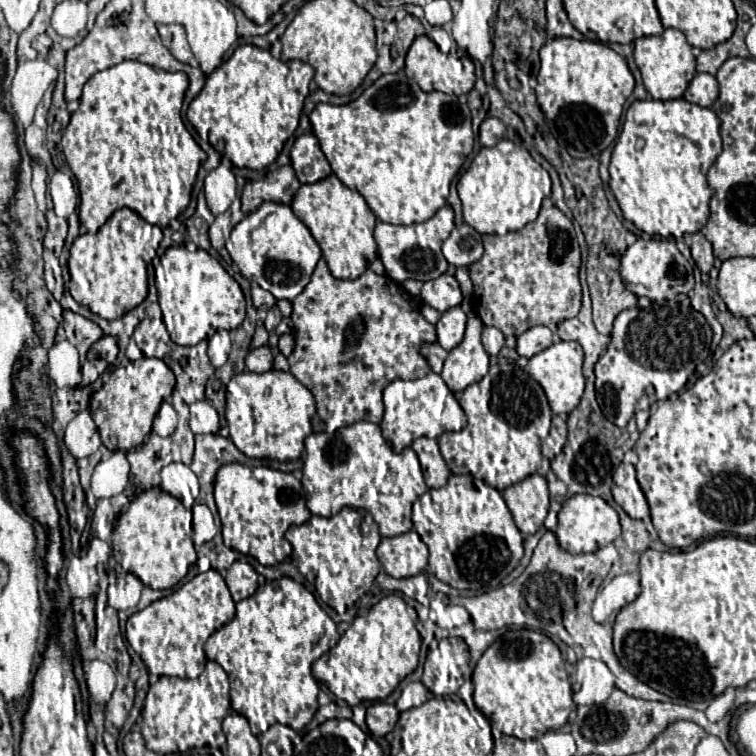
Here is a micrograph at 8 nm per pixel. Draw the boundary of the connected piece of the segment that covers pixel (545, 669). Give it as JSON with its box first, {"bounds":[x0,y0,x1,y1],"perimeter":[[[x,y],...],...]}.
{"bounds":[472,629,576,739],"perimeter":[[[518,629],[518,631],[506,631],[502,637],[498,637],[476,663],[472,683],[474,683],[476,707],[490,719],[490,723],[494,723],[498,731],[502,731],[504,735],[518,737],[518,739],[538,739],[546,731],[560,729],[568,721],[568,715],[576,709],[572,701],[570,675],[566,671],[562,653],[540,631]]]}

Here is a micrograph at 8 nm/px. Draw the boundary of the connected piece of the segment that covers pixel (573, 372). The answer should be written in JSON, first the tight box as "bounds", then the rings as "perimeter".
{"bounds":[526,341,584,415],"perimeter":[[[556,341],[552,347],[548,347],[546,351],[540,351],[538,355],[534,355],[528,361],[526,371],[542,385],[542,389],[548,397],[548,403],[552,405],[554,415],[570,413],[572,409],[576,409],[580,405],[580,399],[584,393],[582,361],[584,361],[584,351],[576,341]]]}

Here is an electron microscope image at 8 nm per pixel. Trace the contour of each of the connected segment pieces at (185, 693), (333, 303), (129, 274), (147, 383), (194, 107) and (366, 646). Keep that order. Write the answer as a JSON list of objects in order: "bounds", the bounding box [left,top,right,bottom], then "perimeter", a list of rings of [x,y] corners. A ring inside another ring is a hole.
[{"bounds":[141,661,230,755],"perimeter":[[[214,661],[206,663],[204,673],[196,681],[160,677],[158,683],[150,685],[141,713],[146,747],[160,755],[184,753],[200,747],[222,747],[226,743],[222,719],[230,713],[228,689],[226,671]]]},{"bounds":[288,259,436,433],"perimeter":[[[320,259],[310,283],[292,301],[292,323],[294,323],[294,339],[296,347],[288,357],[290,373],[312,391],[316,399],[316,415],[312,417],[314,433],[326,431],[334,433],[336,429],[348,427],[356,421],[372,421],[380,423],[384,405],[382,391],[394,379],[416,379],[430,373],[430,365],[426,357],[420,353],[422,343],[436,343],[434,325],[430,325],[420,309],[416,299],[402,289],[402,285],[394,283],[386,275],[376,275],[368,269],[362,277],[354,281],[334,279],[326,267],[326,261]]]},{"bounds":[70,209,163,319],"perimeter":[[[118,209],[98,233],[80,235],[70,249],[70,295],[104,319],[124,317],[148,295],[146,267],[157,255],[163,232],[160,227],[144,222],[138,213]]]},{"bounds":[90,359,176,451],"perimeter":[[[140,359],[128,363],[126,367],[116,367],[108,381],[90,397],[90,413],[98,427],[102,443],[110,451],[130,451],[136,445],[144,443],[144,439],[152,431],[152,423],[158,415],[160,405],[172,395],[176,385],[174,373],[162,359]]]},{"bounds":[186,45,314,169],"perimeter":[[[242,45],[234,51],[234,55],[224,61],[222,67],[214,69],[214,73],[206,79],[200,95],[190,103],[186,117],[198,131],[200,139],[208,141],[212,147],[224,143],[222,157],[230,159],[236,167],[248,169],[264,169],[276,161],[284,143],[298,127],[298,119],[304,107],[304,99],[310,91],[310,81],[314,77],[314,69],[302,61],[280,61],[274,59],[268,51],[256,45]]]},{"bounds":[312,595,422,707],"perimeter":[[[400,595],[384,597],[370,609],[368,617],[356,617],[336,647],[326,651],[312,665],[312,677],[348,707],[364,701],[386,699],[400,685],[400,681],[418,667],[422,639],[416,628],[417,621],[415,609],[404,603]]]}]

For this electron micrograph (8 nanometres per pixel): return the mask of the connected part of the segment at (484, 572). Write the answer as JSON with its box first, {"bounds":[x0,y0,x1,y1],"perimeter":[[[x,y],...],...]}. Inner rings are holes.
{"bounds":[414,475,524,591],"perimeter":[[[450,475],[448,483],[440,489],[430,489],[414,503],[414,531],[422,535],[426,547],[428,547],[428,563],[424,571],[434,574],[442,583],[448,583],[456,589],[472,589],[472,591],[490,591],[500,585],[502,579],[506,579],[524,557],[524,539],[518,531],[502,495],[498,489],[486,485],[480,479],[472,475]]]}

